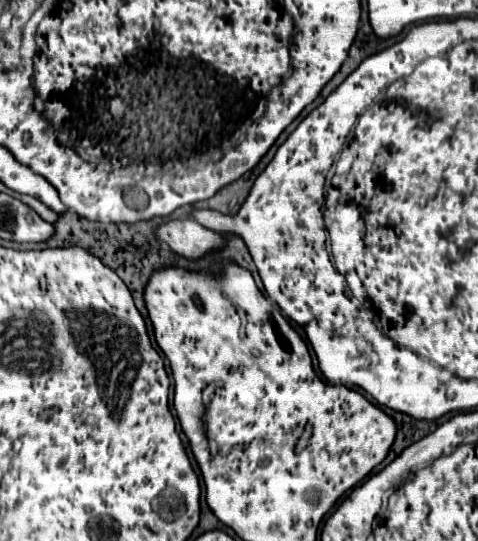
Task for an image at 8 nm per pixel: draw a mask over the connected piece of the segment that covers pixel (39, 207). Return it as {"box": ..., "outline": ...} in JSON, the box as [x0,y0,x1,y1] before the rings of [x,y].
{"box":[16,195,58,223],"outline":[[[16,195],[16,197],[20,197],[26,205],[30,205],[30,207],[32,207],[32,209],[42,217],[42,219],[46,219],[46,221],[50,221],[50,223],[54,223],[54,221],[56,221],[56,217],[58,217],[58,215],[56,215],[52,209],[48,209],[42,201],[30,199],[30,197],[26,197],[26,195]]]}

